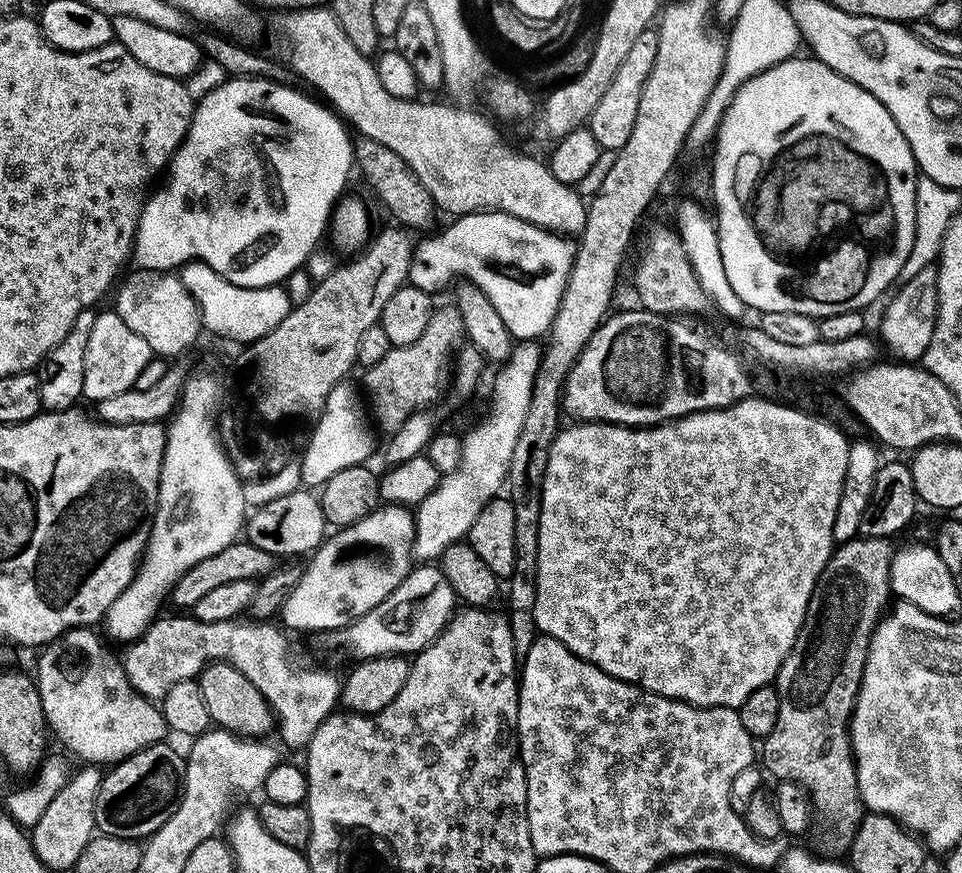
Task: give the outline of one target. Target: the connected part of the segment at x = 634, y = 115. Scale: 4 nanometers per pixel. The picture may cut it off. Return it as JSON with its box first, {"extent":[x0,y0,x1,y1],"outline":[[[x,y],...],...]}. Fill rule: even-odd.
{"extent":[586,30,659,150],"outline":[[[647,30],[638,35],[627,51],[626,58],[609,85],[602,94],[592,115],[587,119],[586,127],[592,132],[601,149],[618,150],[630,142],[630,134],[634,134],[634,122],[638,122],[638,105],[642,103],[642,90],[650,78],[650,70],[654,70],[654,58],[658,58],[659,31]]]}

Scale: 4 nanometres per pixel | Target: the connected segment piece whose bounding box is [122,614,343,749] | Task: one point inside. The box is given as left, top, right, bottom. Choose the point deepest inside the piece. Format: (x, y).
(302, 694)

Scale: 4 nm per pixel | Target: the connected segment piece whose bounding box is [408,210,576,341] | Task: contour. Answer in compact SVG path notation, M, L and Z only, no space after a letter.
M488 210L483 215L480 212L465 212L453 220L456 221L449 228L442 229L437 236L415 241L408 284L423 295L434 296L434 293L442 291L449 283L450 286L455 279L472 282L484 292L513 339L533 341L539 339L540 334L545 335L551 329L561 296L568 284L569 274L572 273L576 248L568 248L562 242L561 235L506 212Z

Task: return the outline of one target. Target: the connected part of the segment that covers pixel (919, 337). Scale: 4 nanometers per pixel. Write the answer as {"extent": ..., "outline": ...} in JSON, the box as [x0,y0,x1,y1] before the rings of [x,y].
{"extent":[878,265,940,363],"outline":[[[935,265],[924,268],[918,275],[908,282],[899,285],[898,292],[885,305],[884,314],[878,327],[879,341],[886,344],[891,356],[898,362],[915,363],[923,356],[930,346],[936,325],[937,306],[940,295],[937,290],[937,267]]]}

